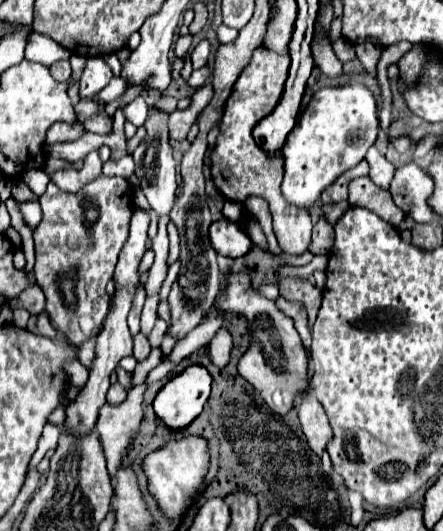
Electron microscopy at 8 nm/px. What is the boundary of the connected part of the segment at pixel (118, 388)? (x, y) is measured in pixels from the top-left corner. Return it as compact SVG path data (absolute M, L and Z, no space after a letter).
M114 382L114 384L108 388L106 400L108 400L110 404L120 404L120 402L124 402L124 398L126 398L126 388L124 388L120 382Z

